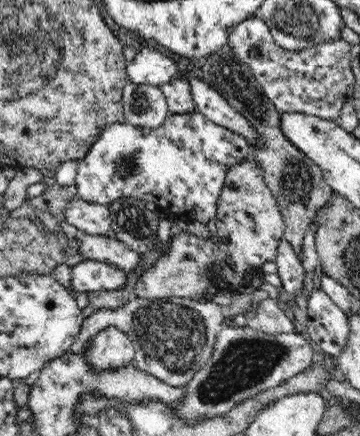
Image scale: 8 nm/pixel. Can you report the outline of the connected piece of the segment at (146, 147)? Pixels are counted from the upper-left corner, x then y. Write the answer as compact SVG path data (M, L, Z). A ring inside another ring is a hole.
M199 111L189 114L170 114L156 130L133 127L127 122L113 122L90 147L89 153L78 162L78 174L74 182L77 197L86 202L110 206L119 198L137 198L155 203L157 208L172 219L184 222L197 220L215 221L219 196L231 166L249 158L249 145L244 137L217 125Z

